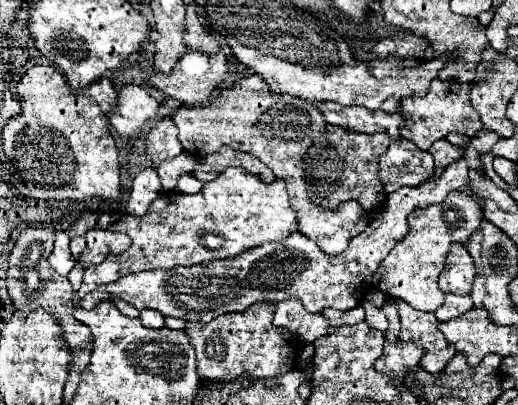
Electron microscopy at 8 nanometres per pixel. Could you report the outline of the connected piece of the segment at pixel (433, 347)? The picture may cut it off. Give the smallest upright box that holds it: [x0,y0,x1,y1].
[385,297,453,373]

